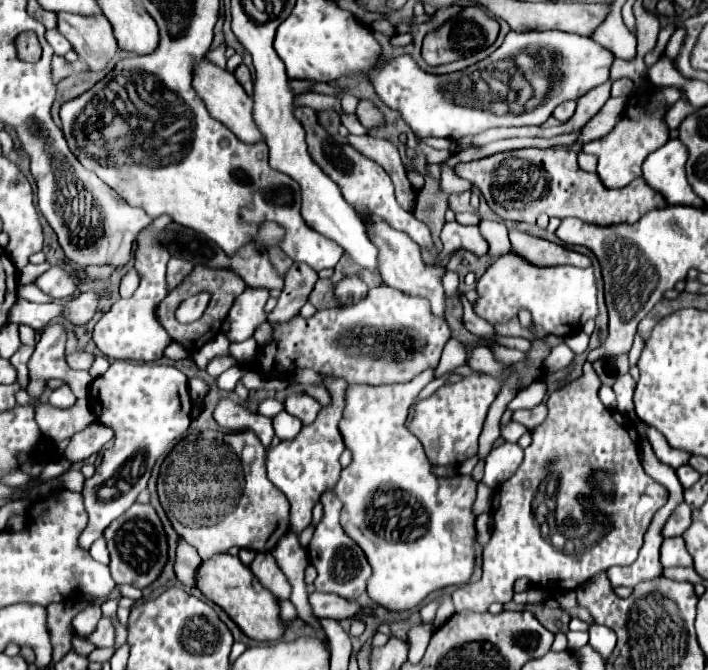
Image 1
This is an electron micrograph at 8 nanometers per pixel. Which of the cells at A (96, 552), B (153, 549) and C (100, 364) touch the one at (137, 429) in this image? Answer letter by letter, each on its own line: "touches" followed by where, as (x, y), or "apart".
A: touches (95, 540)
B: touches (119, 516)
C: touches (104, 373)

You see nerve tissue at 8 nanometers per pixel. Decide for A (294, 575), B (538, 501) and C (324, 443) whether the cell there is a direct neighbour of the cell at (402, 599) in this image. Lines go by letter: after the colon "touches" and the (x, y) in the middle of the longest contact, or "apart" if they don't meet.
A: apart
B: touches (462, 584)
C: touches (341, 418)

